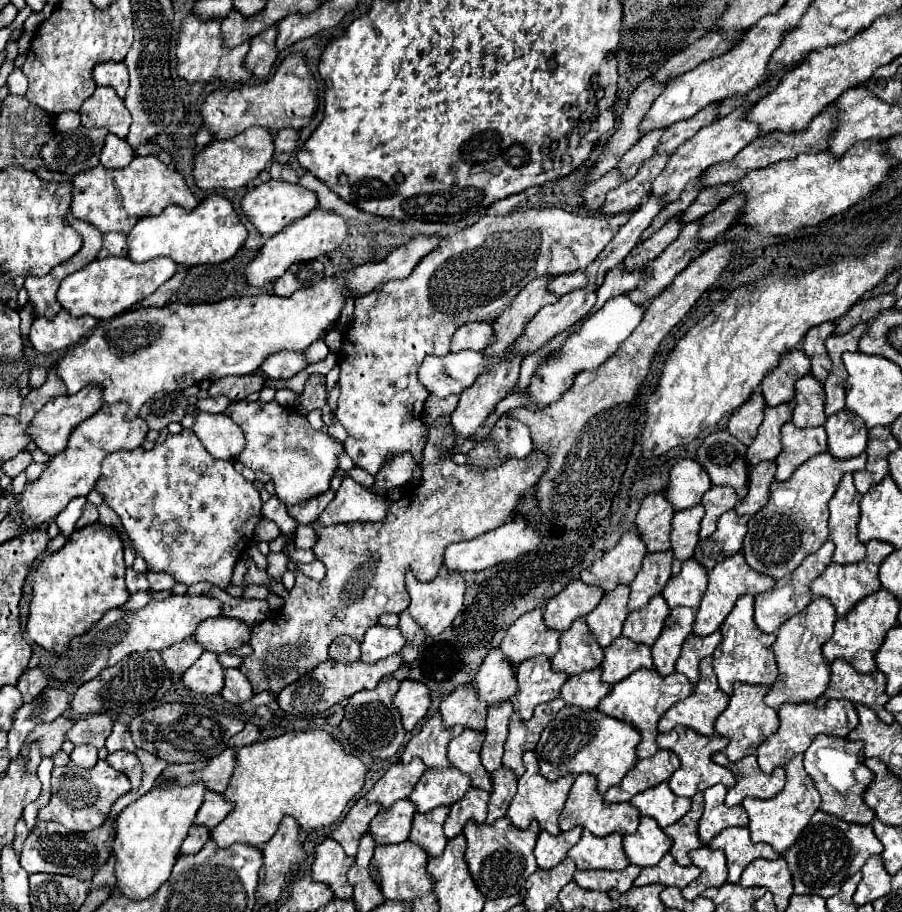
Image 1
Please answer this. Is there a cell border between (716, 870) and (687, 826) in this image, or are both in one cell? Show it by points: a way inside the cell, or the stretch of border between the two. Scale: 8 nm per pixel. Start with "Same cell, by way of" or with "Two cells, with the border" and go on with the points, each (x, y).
Two cells, with the border (692, 863), (692, 860), (689, 858), (689, 852), (691, 850), (702, 847), (702, 845)

